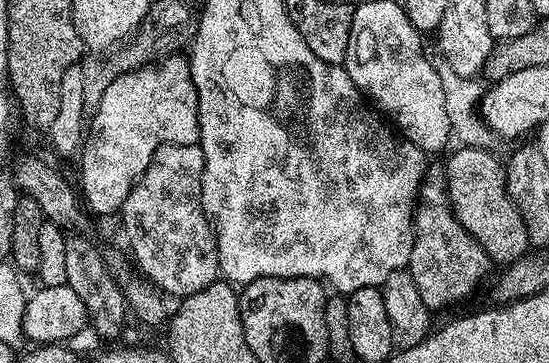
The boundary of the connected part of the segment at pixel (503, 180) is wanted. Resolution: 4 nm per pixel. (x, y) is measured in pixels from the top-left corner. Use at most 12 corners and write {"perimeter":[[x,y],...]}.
{"perimeter":[[483,147],[447,161],[455,218],[496,266],[528,256],[507,174]]}

